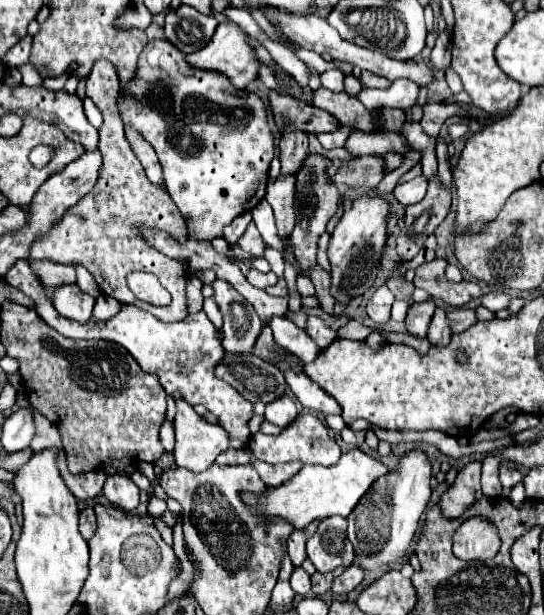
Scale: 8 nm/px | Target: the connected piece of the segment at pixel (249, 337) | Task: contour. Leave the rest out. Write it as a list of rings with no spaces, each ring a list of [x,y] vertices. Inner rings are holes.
[[[226,281],[209,284],[214,289],[214,301],[218,303],[224,325],[222,325],[222,347],[226,353],[252,353],[252,347],[264,327],[264,321],[258,317],[254,307],[236,293]]]

